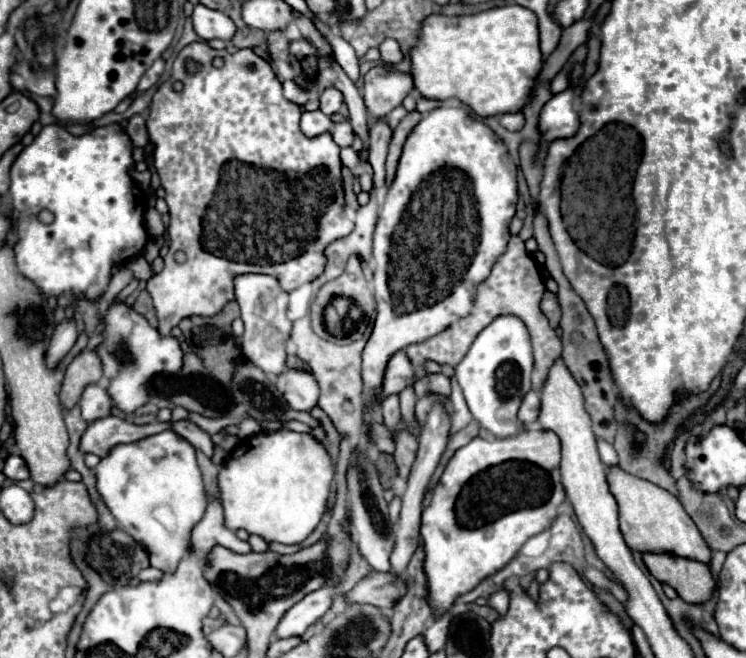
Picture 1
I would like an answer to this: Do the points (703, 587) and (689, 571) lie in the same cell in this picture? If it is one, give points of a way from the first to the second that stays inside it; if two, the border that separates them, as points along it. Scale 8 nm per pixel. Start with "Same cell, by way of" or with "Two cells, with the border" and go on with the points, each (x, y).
Same cell, by way of (693, 580)

